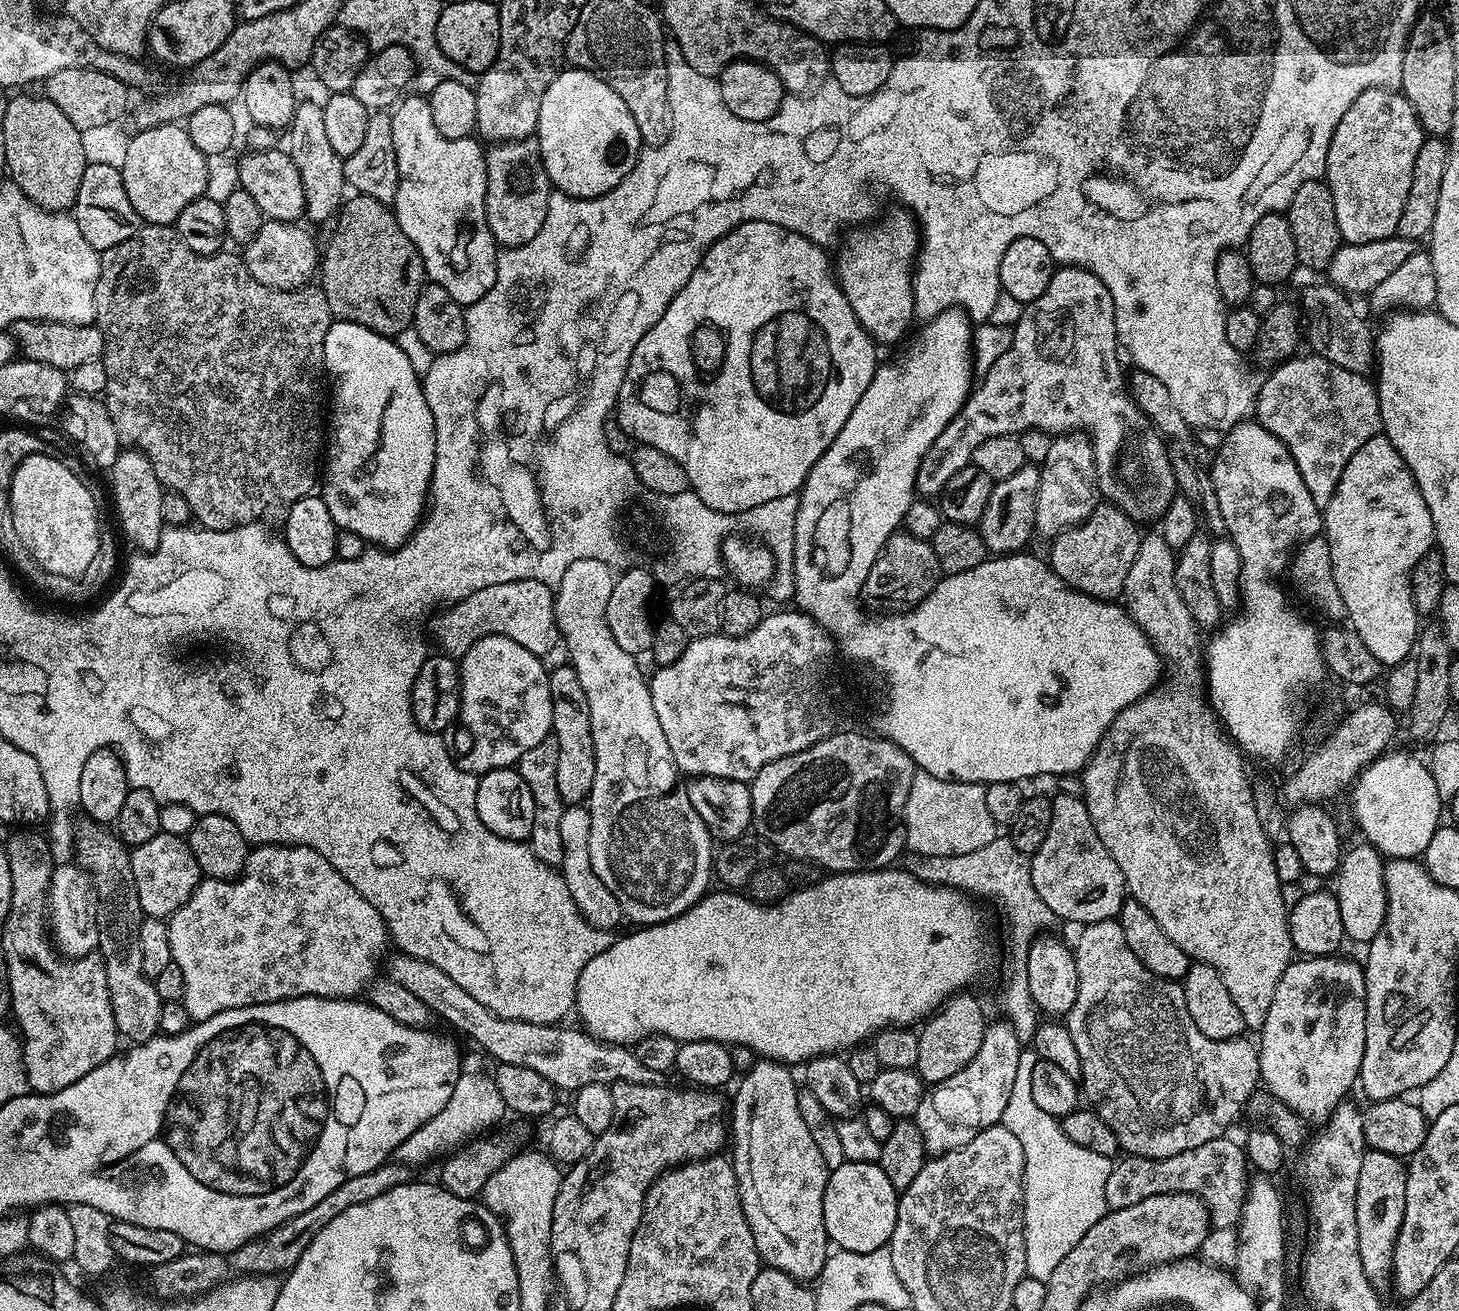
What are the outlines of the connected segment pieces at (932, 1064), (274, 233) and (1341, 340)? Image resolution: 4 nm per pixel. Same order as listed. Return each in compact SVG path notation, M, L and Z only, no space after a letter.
M961 990L948 997L935 1012L923 1021L918 1032L918 1062L914 1071L925 1085L941 1084L946 1078L954 1078L962 1066L978 1054L978 1046L984 1041L984 1008L971 996L971 991Z
M265 219L262 230L254 234L249 244L243 245L242 259L250 274L262 286L271 288L302 288L318 272L318 248L316 240L299 223L287 224L281 220Z
M1323 283L1310 285L1300 296L1306 317L1306 344L1312 347L1309 349L1315 355L1334 362L1334 366L1342 366L1342 370L1350 370L1359 376L1368 376L1376 362L1374 328L1356 313L1355 306L1348 301L1351 299L1335 284Z

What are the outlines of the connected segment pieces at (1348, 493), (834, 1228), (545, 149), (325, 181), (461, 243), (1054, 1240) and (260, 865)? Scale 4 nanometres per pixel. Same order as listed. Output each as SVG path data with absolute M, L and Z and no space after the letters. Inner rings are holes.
M1378 434L1354 450L1354 458L1346 462L1346 470L1342 470L1342 478L1338 478L1338 486L1328 507L1323 509L1322 532L1330 546L1334 582L1338 582L1338 594L1342 594L1347 623L1356 631L1358 638L1366 642L1366 650L1378 658L1380 665L1391 666L1409 659L1418 635L1411 574L1420 559L1433 551L1436 531L1415 476L1387 436Z
M845 1161L828 1173L823 1192L823 1224L829 1241L843 1252L872 1253L892 1239L897 1222L898 1189L879 1163Z
M571 66L556 75L542 94L534 139L540 143L540 157L553 189L579 200L593 200L614 190L634 170L642 147L630 106L602 78Z
M301 99L296 105L292 122L286 129L288 157L298 166L298 174L302 176L302 190L305 194L304 211L307 219L320 224L323 220L331 221L339 213L342 201L346 196L344 183L344 161L330 146L326 139L326 129L322 127L323 103L315 104L312 100Z
M405 95L390 112L400 179L394 205L396 221L398 226L402 226L406 238L414 242L424 263L427 279L442 286L442 290L446 290L454 302L471 306L487 294L490 286L494 286L496 277L498 245L486 222L486 152L483 147L480 149L481 141L472 136L442 138L434 126L434 117L430 115L427 99L423 95L412 95Z
M1021 1051L1018 1075L1000 1123L1022 1142L1026 1273L1047 1282L1050 1274L1054 1274L1054 1266L1058 1266L1058 1262L1078 1246L1082 1234L1109 1211L1106 1178L1110 1178L1113 1161L1102 1154L1094 1154L1094 1150L1086 1150L1086 1146L1078 1146L1078 1142L1070 1142L1060 1129L1060 1120L1046 1114L1034 1102L1030 1080L1037 1059L1035 1051Z
M261 844L253 847L248 853L248 861L244 864L244 871L235 880L210 880L201 879L200 885L194 890L194 894L185 904L167 917L168 941L172 951L172 962L182 970L182 982L184 983L183 1004L188 1011L189 1021L195 1022L214 1018L222 1010L241 1008L251 1004L269 1004L279 1000L293 1000L299 996L321 996L331 1000L343 1000L356 998L367 989L373 980L377 979L376 963L385 955L384 947L389 947L390 937L384 919L322 854L310 850L306 846L297 844Z

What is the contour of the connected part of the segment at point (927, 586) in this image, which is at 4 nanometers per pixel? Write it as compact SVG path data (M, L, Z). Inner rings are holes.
M897 530L884 543L884 551L878 554L874 566L870 566L862 593L863 607L876 614L906 612L921 604L941 578L938 554L934 554L931 543L905 530Z

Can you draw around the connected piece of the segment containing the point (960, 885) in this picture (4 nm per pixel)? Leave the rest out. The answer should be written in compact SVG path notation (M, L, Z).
M997 836L994 841L988 842L973 853L920 855L917 852L910 852L903 857L902 866L912 876L928 884L954 888L973 897L992 898L1000 908L1006 924L1004 950L1007 956L1002 966L1005 1019L1011 1024L1020 1042L1029 1043L1040 1023L1040 1011L1030 993L1030 978L1027 973L1029 946L1038 933L1053 929L1050 927L1058 922L1058 917L1046 902L1042 901L1038 890L1034 888L1029 857L1014 846L1011 837Z

